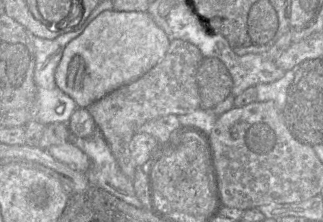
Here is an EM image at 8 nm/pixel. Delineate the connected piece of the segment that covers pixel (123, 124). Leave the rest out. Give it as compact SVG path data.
M181 39L172 40L164 58L152 69L136 81L112 91L87 108L121 171L128 179L134 179L138 167L129 149L138 128L159 117L169 114L185 115L200 108L196 73L203 58L200 49L192 43Z

